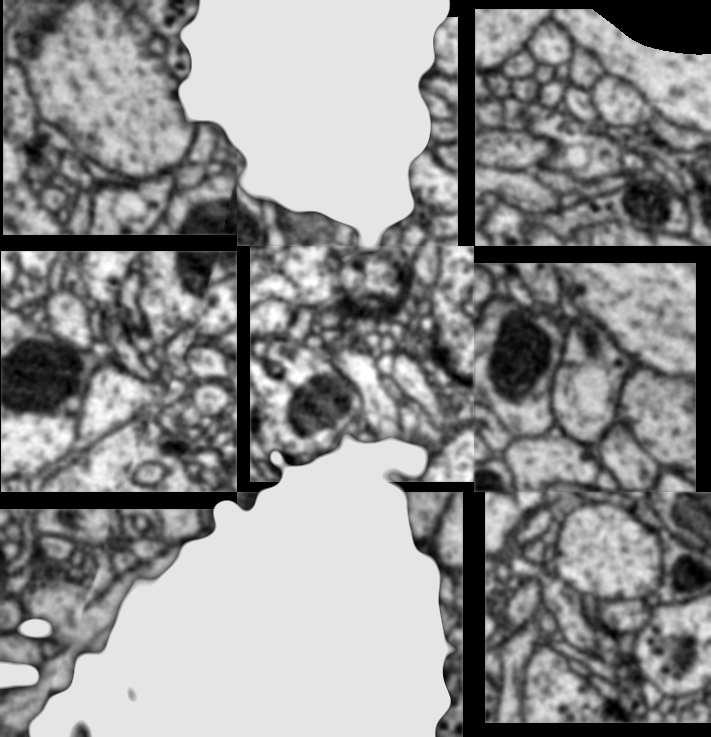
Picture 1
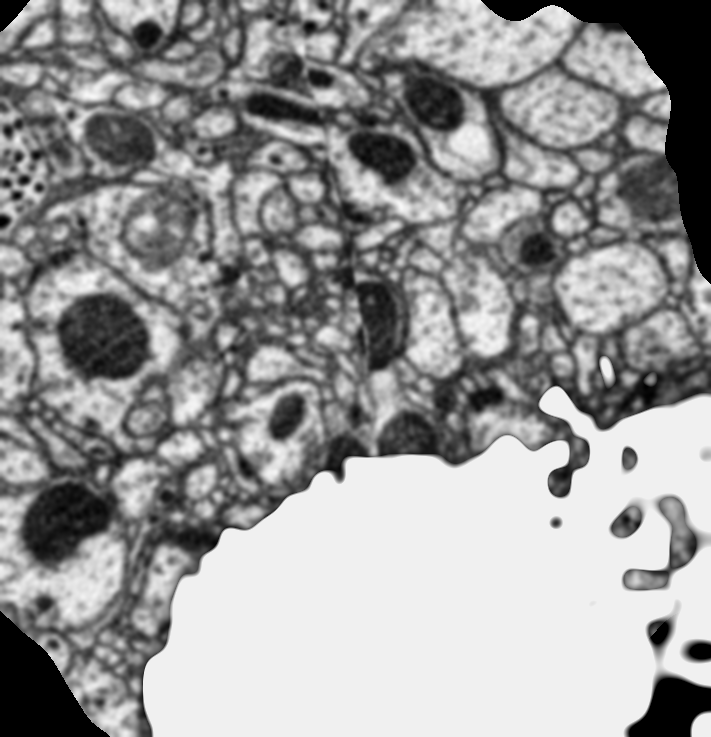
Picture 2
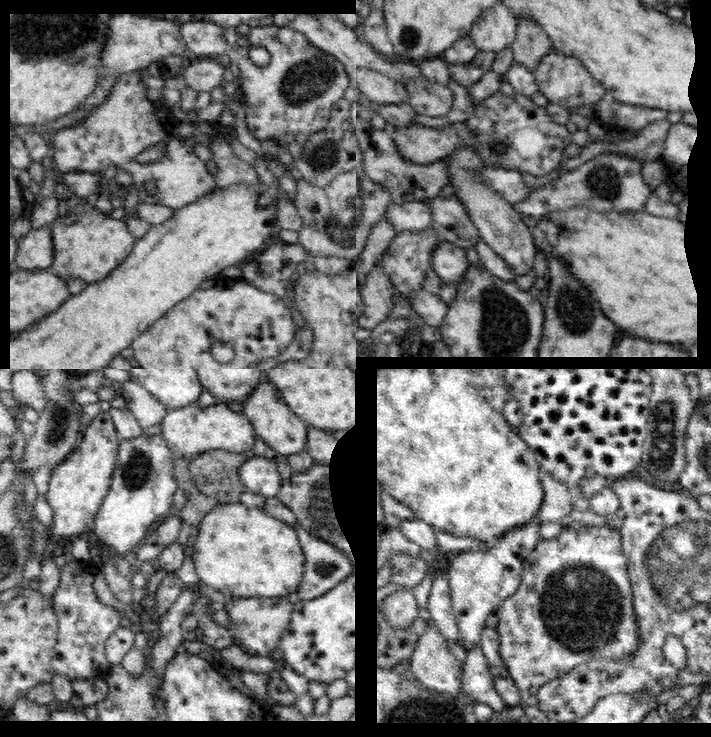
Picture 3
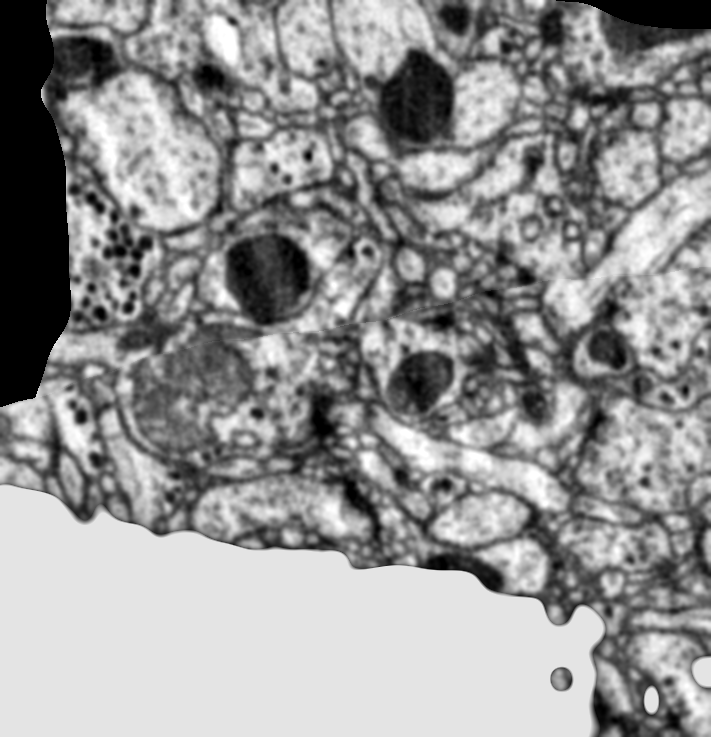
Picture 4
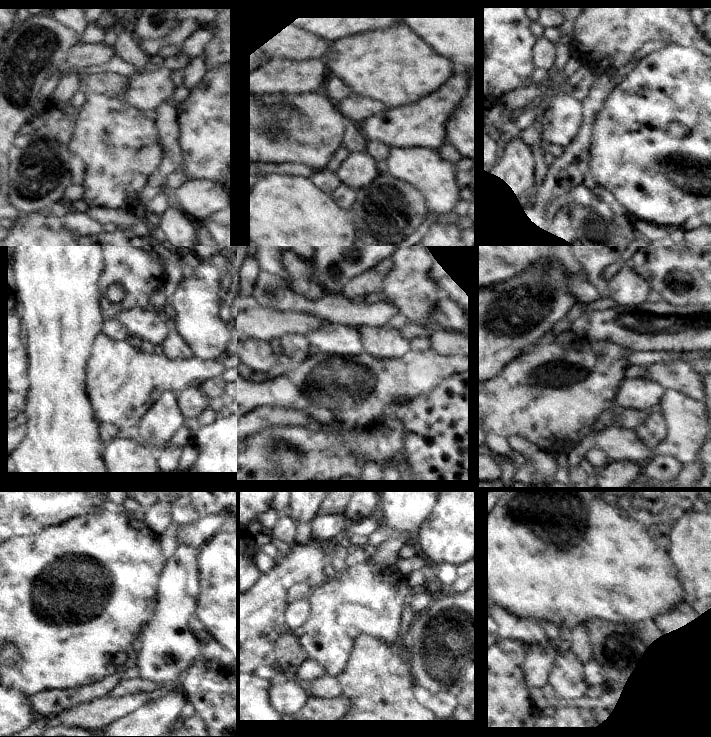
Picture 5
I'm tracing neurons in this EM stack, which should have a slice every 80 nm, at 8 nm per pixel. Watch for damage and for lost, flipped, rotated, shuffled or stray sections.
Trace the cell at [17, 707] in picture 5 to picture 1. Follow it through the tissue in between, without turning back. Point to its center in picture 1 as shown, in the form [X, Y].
[115, 397]

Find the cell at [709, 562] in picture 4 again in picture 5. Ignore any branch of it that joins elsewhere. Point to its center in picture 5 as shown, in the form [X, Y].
[286, 697]

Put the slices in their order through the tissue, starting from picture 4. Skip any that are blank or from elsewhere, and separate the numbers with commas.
4, 1, 3, 2, 5

